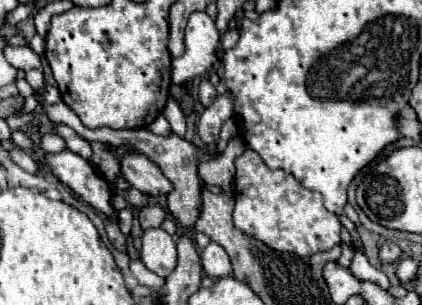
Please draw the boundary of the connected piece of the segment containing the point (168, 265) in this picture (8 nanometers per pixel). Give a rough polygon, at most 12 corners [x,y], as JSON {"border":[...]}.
{"border":[[163,228],[143,232],[143,264],[159,276],[177,266],[175,240]]}

